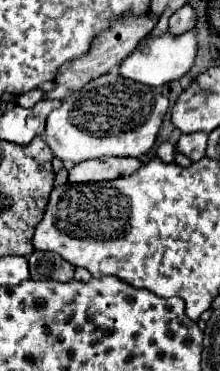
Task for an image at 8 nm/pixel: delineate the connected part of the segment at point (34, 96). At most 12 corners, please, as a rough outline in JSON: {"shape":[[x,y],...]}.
{"shape":[[32,89],[18,95],[16,105],[32,107],[42,99],[42,91]]}

